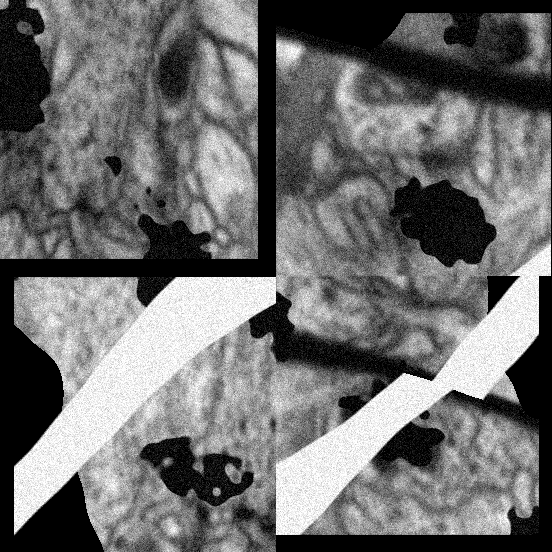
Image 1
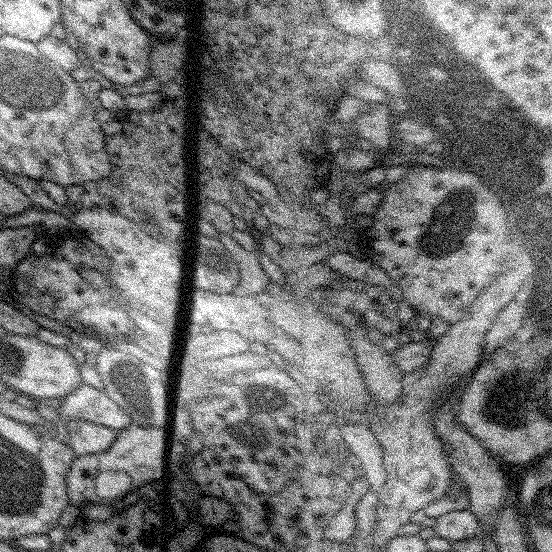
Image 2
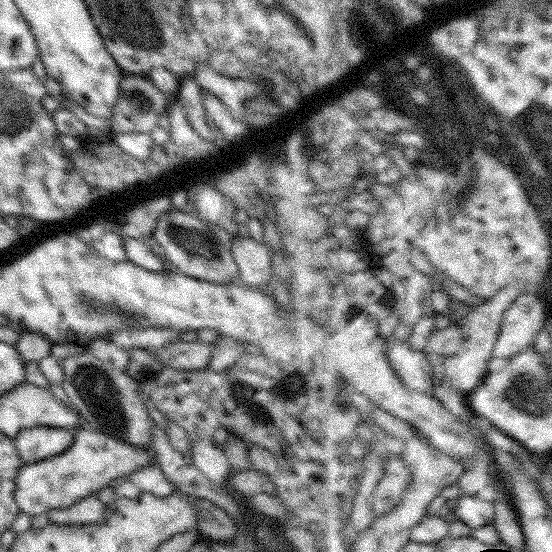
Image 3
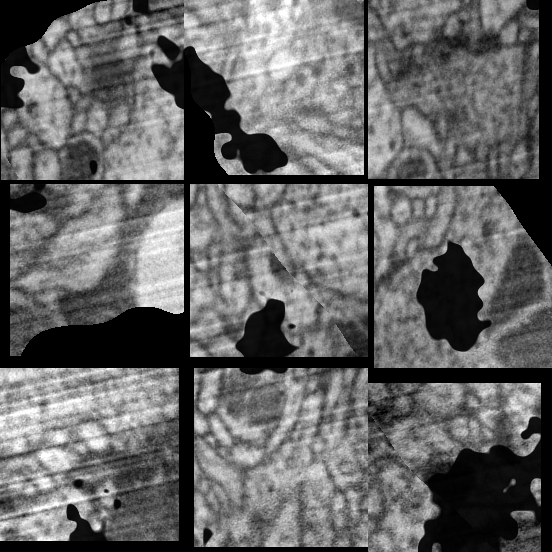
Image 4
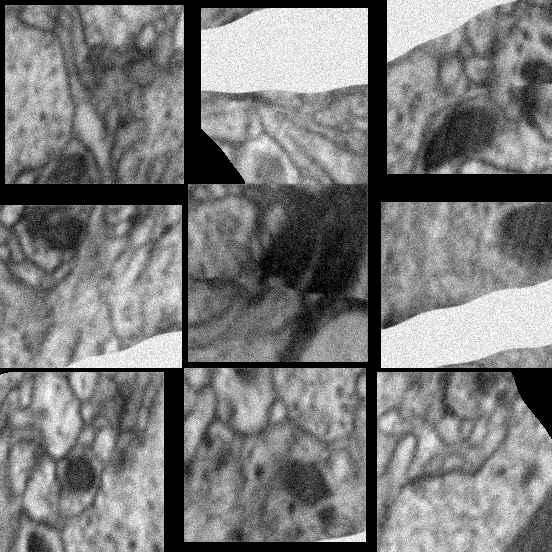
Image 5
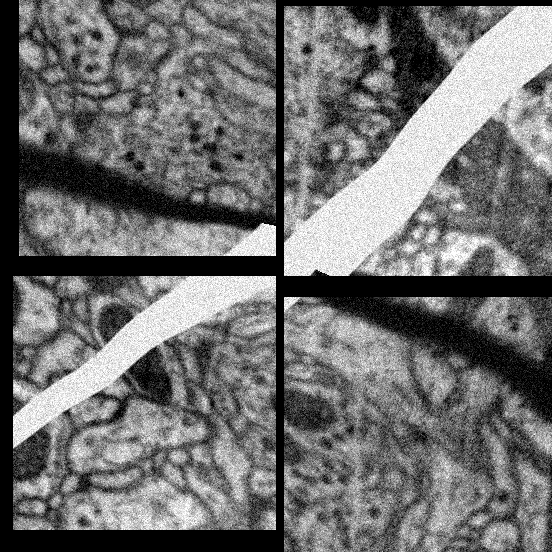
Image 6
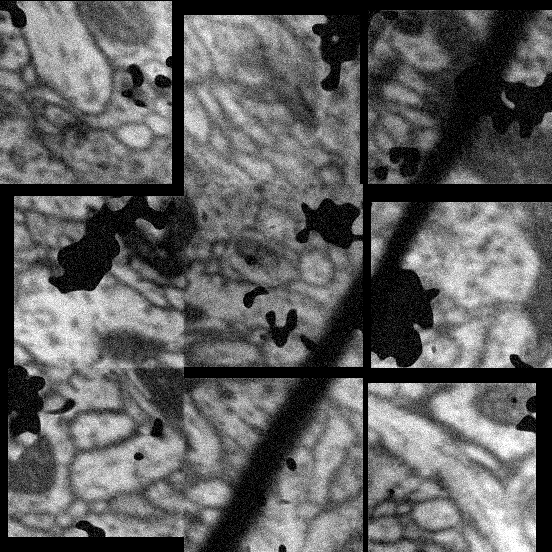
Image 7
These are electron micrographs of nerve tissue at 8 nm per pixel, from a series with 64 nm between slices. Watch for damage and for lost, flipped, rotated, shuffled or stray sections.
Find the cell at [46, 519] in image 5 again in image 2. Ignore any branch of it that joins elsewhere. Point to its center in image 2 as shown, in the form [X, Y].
[87, 404]

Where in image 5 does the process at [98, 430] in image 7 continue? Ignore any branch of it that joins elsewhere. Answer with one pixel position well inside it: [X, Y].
[22, 456]

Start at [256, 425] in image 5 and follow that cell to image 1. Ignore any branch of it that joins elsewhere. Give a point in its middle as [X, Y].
[494, 526]

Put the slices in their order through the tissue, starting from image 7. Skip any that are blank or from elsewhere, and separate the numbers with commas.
7, 3, 6, 2, 1, 4, 5

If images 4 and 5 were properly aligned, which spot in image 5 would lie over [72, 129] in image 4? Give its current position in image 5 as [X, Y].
[76, 444]

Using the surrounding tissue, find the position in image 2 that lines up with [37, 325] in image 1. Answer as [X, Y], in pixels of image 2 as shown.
[306, 27]

